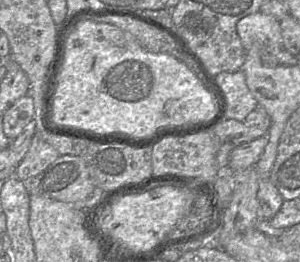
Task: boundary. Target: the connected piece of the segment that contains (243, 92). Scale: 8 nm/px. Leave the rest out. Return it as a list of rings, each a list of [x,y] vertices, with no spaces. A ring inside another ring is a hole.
[[[244,71],[221,72],[215,78],[225,94],[223,118],[244,121],[259,105],[250,92]]]

